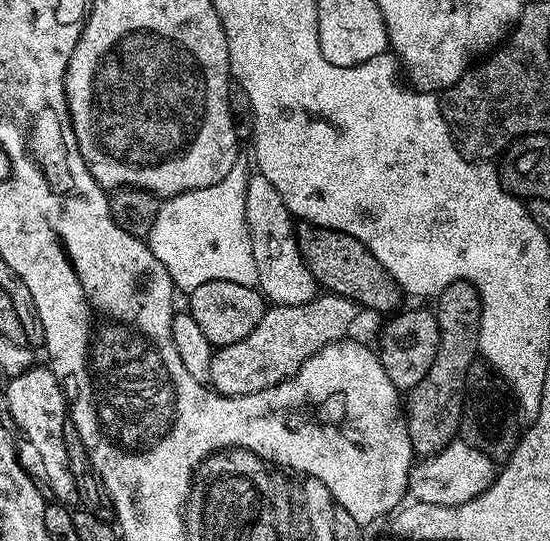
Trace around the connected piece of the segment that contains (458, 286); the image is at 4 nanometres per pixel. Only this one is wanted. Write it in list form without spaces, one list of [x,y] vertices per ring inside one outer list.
[[[454,282],[439,293],[433,313],[439,329],[437,356],[425,372],[425,380],[406,395],[405,417],[411,437],[411,449],[416,455],[430,456],[441,453],[449,443],[456,441],[463,411],[463,381],[469,364],[477,360],[479,349],[479,321],[483,305],[475,286],[468,282]]]

